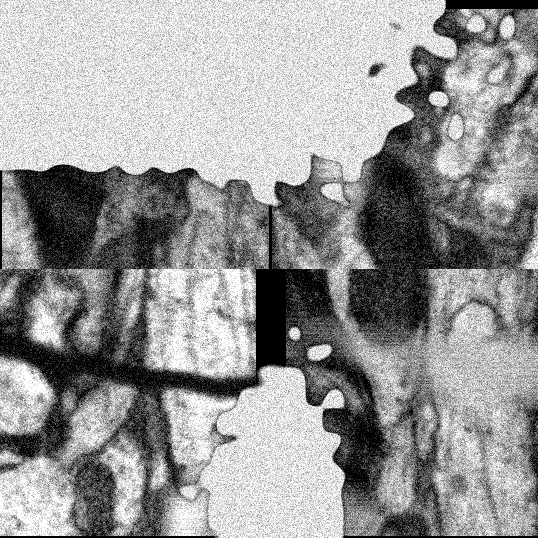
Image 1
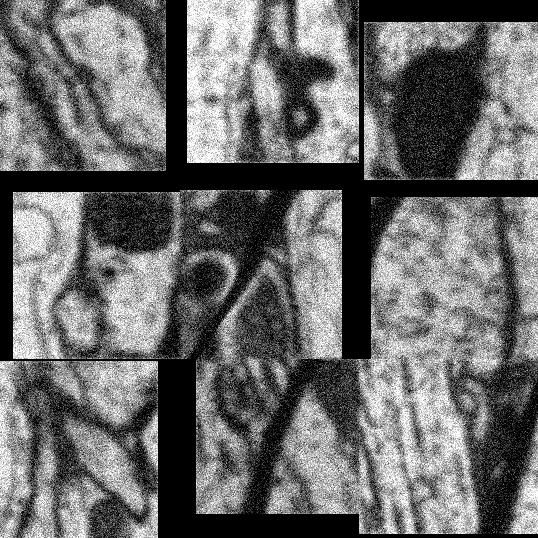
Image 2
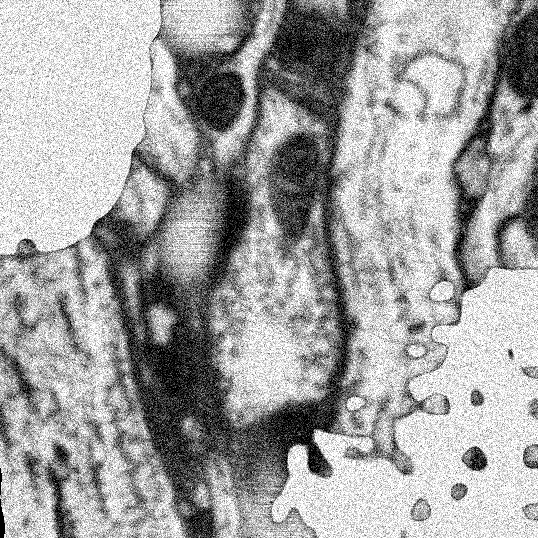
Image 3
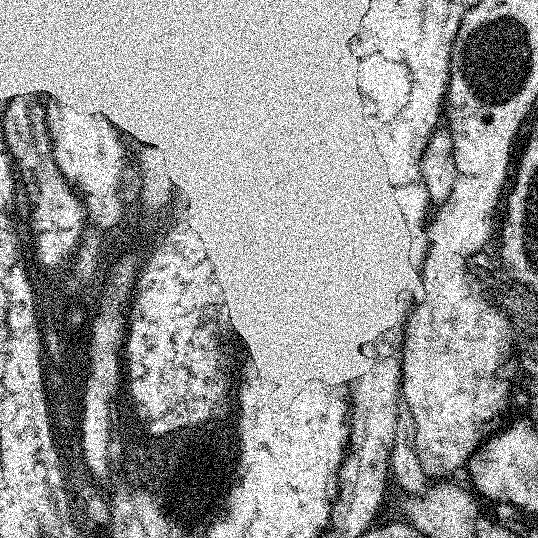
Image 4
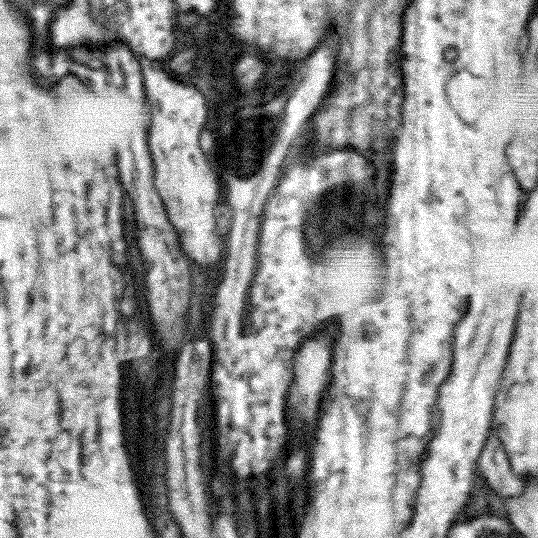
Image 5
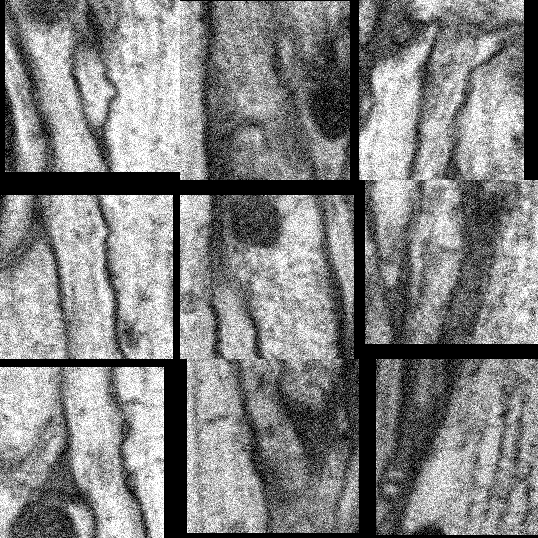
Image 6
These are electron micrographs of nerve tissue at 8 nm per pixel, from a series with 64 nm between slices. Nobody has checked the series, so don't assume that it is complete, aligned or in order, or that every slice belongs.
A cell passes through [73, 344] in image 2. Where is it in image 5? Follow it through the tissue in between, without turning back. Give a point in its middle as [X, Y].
[522, 154]

